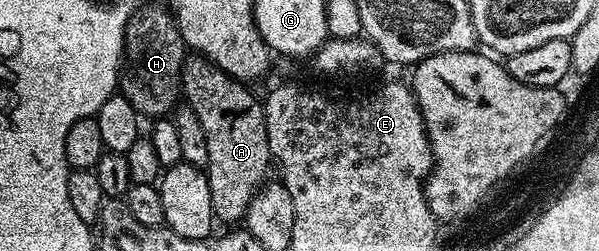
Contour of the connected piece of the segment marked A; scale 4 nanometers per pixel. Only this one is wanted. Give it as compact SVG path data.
M201 56L187 57L186 65L182 67L181 93L184 95L185 105L190 106L200 120L208 142L208 162L204 169L210 180L214 216L219 223L241 223L246 217L248 204L267 181L266 173L269 172L270 166L272 170L272 155L266 131L266 112L260 98L250 90L253 89L249 85L239 82L236 78L228 77L220 67L214 66Z

